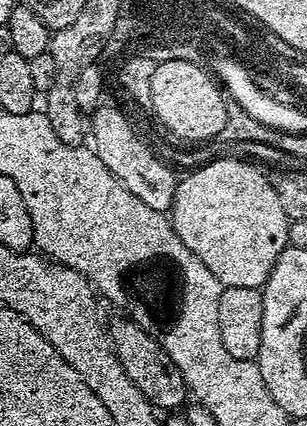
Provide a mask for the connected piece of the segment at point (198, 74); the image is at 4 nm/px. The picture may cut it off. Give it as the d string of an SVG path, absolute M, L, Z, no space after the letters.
M186 60L158 61L151 81L151 113L172 134L189 138L189 143L204 144L215 140L226 122L226 94L207 69Z

